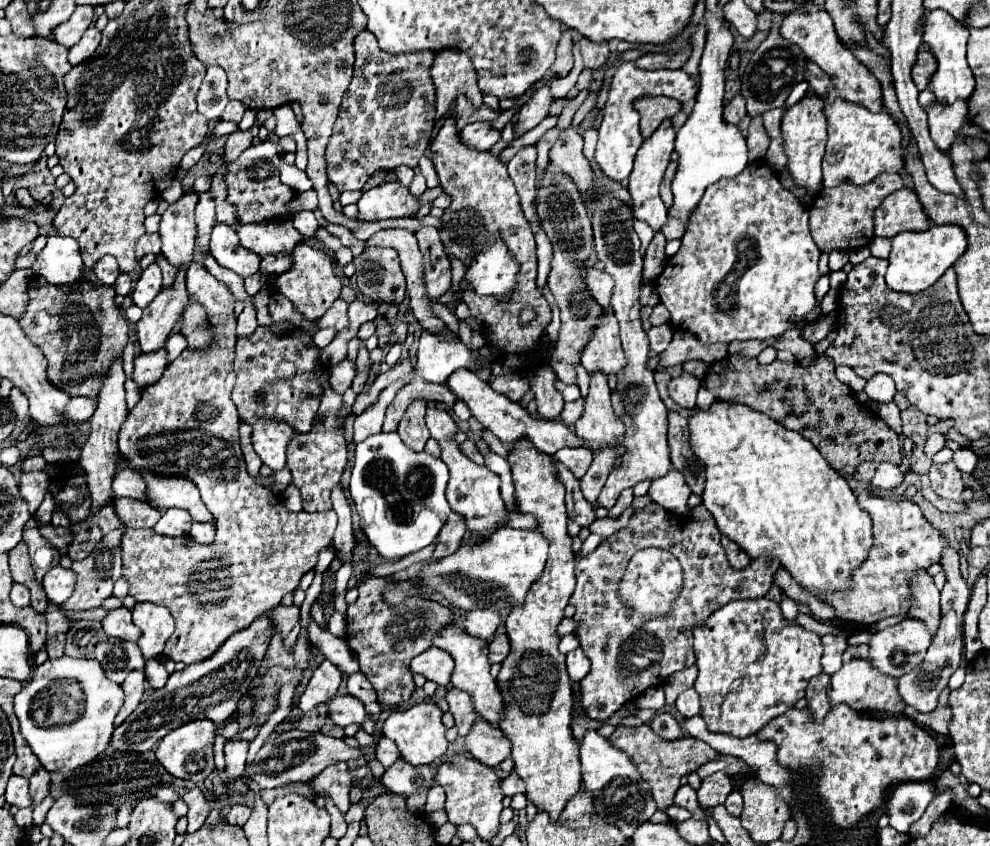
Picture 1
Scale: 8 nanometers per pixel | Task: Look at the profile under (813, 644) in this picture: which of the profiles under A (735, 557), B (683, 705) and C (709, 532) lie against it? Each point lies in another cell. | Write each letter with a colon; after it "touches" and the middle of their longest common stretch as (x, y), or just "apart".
A: apart
B: touches (699, 699)
C: touches (709, 616)

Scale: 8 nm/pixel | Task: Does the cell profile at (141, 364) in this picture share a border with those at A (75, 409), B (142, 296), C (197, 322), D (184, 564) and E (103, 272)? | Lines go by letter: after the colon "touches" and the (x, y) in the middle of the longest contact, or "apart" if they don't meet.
A: apart
B: apart
C: apart
D: touches (159, 378)
E: apart

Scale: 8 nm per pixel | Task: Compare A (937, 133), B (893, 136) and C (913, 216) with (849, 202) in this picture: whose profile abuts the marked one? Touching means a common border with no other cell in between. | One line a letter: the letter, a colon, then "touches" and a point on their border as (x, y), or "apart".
A: apart
B: touches (863, 184)
C: touches (879, 205)

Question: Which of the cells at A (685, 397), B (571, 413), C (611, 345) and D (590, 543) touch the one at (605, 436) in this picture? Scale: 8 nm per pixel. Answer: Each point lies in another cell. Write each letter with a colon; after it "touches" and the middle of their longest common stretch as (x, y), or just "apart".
A: apart
B: touches (581, 412)
C: touches (599, 370)
D: apart

